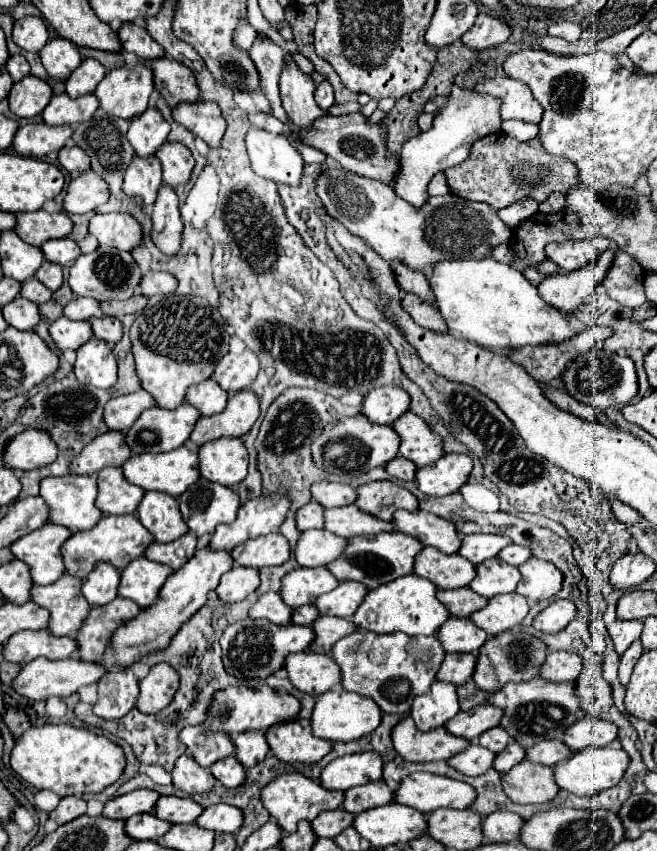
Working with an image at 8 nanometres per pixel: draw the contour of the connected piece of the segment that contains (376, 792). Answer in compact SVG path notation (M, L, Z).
M379 780L347 790L343 808L351 814L359 814L377 806L385 806L391 800L393 800L393 790L389 790L389 786L383 780Z

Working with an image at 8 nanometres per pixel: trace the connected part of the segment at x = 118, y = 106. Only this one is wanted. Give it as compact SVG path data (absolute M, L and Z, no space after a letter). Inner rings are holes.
M139 64L133 70L129 70L125 66L123 68L109 70L105 74L105 78L99 82L99 86L95 90L95 96L99 98L99 106L107 114L117 116L117 118L123 118L123 120L133 120L133 118L141 116L147 110L147 102L149 102L149 94L151 92L153 92L151 70L147 70L145 64Z

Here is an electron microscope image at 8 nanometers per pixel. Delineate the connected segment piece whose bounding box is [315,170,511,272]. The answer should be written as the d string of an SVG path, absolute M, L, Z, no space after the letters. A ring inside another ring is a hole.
M325 170L315 178L315 192L327 208L329 216L341 222L353 236L361 238L387 262L405 262L413 270L429 270L441 260L485 258L489 248L509 242L511 230L505 226L497 210L485 202L471 202L455 194L429 198L427 204L415 210L411 204L393 194L389 184L369 180L359 174L327 174Z

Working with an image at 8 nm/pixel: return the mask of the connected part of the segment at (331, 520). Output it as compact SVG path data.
M355 504L341 506L341 508L327 508L323 528L343 538L381 534L387 530L393 530L389 522L379 522L377 518L371 518L371 514L363 514Z

